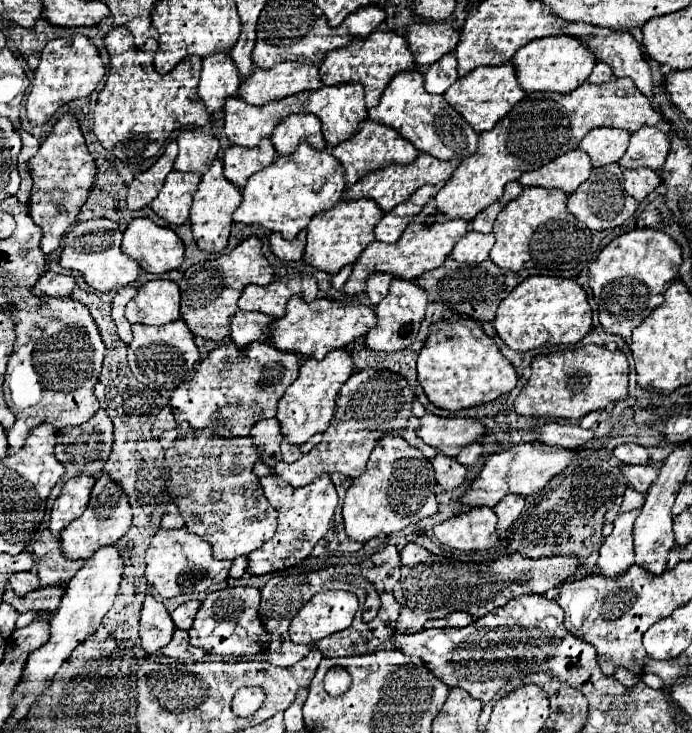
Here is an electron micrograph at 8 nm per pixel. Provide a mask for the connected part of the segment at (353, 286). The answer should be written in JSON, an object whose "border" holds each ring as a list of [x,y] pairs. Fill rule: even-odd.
{"border":[[[432,199],[422,207],[420,215],[416,215],[416,219],[412,219],[412,223],[408,223],[408,227],[404,229],[404,233],[400,235],[400,239],[396,243],[386,245],[386,243],[374,241],[366,247],[366,251],[354,263],[354,271],[344,285],[344,291],[348,295],[362,293],[366,277],[372,275],[374,271],[384,271],[384,273],[390,273],[390,275],[400,277],[400,279],[416,279],[424,271],[440,267],[444,263],[444,259],[452,253],[454,245],[460,241],[460,237],[464,233],[468,233],[468,221],[444,217],[444,213],[438,211],[438,207]]]}

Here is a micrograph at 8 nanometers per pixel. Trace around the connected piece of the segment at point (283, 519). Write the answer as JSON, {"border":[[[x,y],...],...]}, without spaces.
{"border":[[[268,475],[260,479],[260,485],[264,489],[266,499],[276,507],[278,511],[278,527],[274,537],[262,545],[260,549],[252,551],[248,555],[248,573],[250,575],[266,575],[272,571],[288,569],[298,565],[302,559],[310,557],[312,547],[326,535],[332,523],[332,515],[338,505],[338,493],[330,479],[330,475],[320,475],[320,479],[314,479],[310,485],[294,489],[278,475]]]}

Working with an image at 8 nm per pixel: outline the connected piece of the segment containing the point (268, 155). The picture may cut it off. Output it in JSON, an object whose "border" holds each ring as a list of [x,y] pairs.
{"border":[[[264,137],[256,147],[230,145],[222,157],[224,175],[228,181],[236,183],[236,187],[242,189],[252,173],[270,165],[274,159],[276,159],[276,149],[272,147],[272,141],[268,137]]]}

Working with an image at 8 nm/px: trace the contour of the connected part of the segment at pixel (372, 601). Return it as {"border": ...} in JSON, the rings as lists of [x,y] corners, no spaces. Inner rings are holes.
{"border":[[[362,581],[360,585],[366,589],[366,603],[364,603],[364,609],[362,609],[362,619],[364,619],[364,623],[368,623],[368,621],[372,621],[376,617],[378,607],[380,607],[380,599],[378,599],[378,593],[372,587],[372,583]]]}

